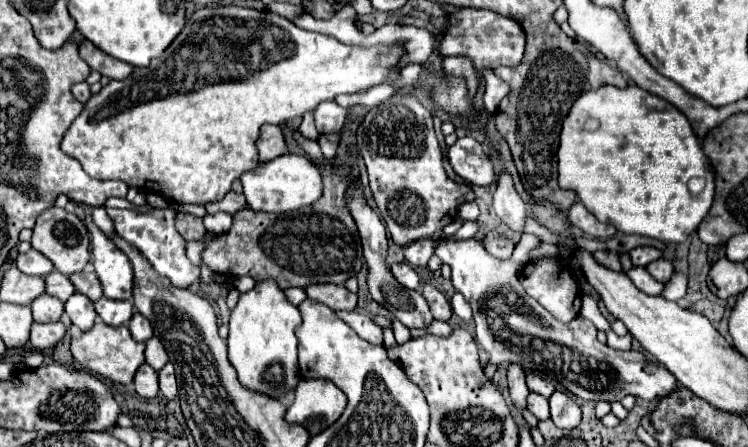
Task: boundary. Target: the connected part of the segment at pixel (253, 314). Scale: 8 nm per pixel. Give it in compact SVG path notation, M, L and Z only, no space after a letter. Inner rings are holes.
M262 280L250 292L240 294L240 300L230 316L228 360L236 368L238 380L244 388L272 396L284 402L284 406L292 402L294 388L300 382L296 358L298 340L294 334L300 324L302 318L298 308L286 300L274 280Z

